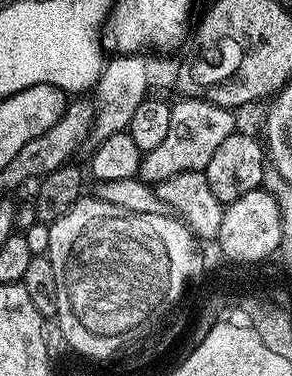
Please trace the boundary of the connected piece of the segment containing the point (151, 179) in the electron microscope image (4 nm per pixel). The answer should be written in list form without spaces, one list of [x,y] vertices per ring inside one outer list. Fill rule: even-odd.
[[[197,97],[176,100],[171,106],[171,114],[173,123],[169,123],[169,135],[165,135],[161,147],[153,147],[153,151],[145,153],[139,165],[139,180],[146,181],[152,187],[165,179],[173,179],[173,175],[181,175],[181,171],[204,172],[209,159],[213,159],[213,151],[217,151],[221,142],[229,139],[229,135],[237,129],[236,114],[232,110],[200,101]]]

